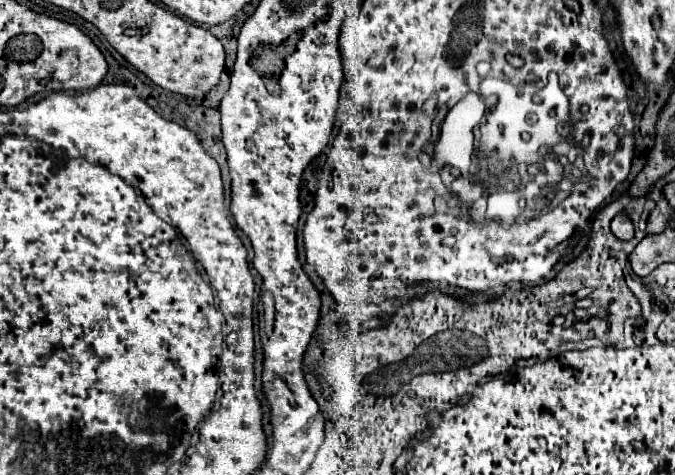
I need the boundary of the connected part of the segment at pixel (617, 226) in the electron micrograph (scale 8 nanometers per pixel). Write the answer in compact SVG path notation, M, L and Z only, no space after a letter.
M618 213L612 219L612 233L622 241L628 241L634 237L634 225L626 213Z

